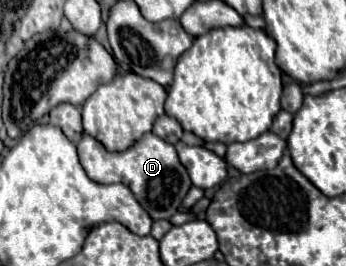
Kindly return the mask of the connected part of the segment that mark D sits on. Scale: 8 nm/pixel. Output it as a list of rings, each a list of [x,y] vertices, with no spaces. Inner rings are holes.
[[[145,133],[133,147],[121,153],[111,153],[93,137],[83,135],[83,139],[77,143],[77,151],[79,151],[81,165],[91,181],[127,185],[133,191],[135,199],[143,205],[143,209],[155,221],[171,219],[179,211],[187,191],[191,189],[189,173],[181,165],[175,147],[159,139],[155,133]]]

